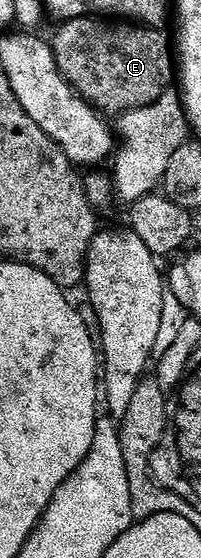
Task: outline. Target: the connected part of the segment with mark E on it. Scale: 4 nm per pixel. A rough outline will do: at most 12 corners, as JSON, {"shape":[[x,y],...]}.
{"shape":[[87,16],[52,38],[100,114],[154,104],[176,76],[155,27]]}

